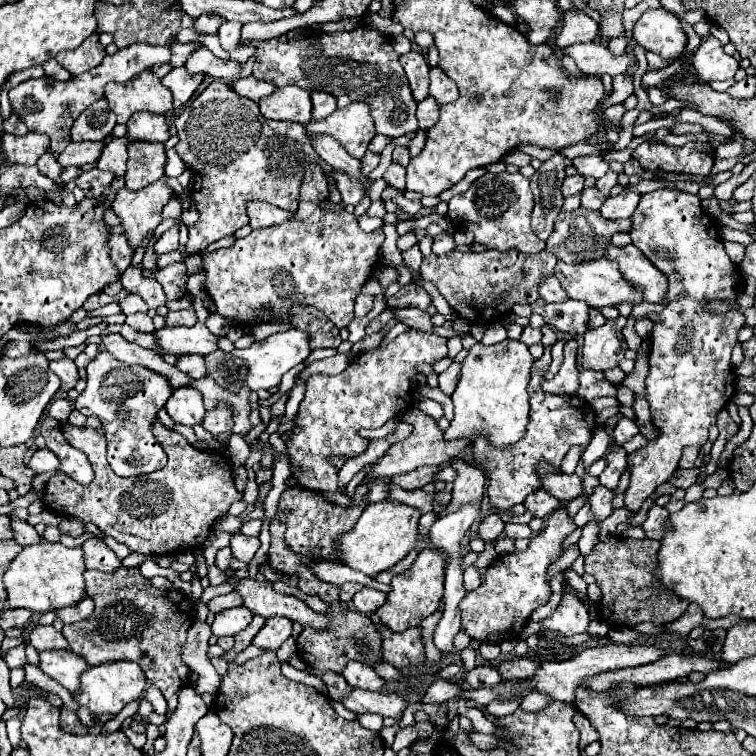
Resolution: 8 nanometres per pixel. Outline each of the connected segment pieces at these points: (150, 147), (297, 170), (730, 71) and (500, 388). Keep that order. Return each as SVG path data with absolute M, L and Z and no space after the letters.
M162 143L128 145L128 169L124 175L126 187L138 191L158 181L164 175L164 163L166 155Z
M212 81L198 97L194 97L192 103L188 103L184 111L178 115L174 127L178 129L178 139L180 139L176 145L176 153L194 175L190 197L200 213L198 223L190 229L190 239L186 245L188 253L200 253L210 243L226 235L234 235L240 227L248 225L250 219L246 213L246 205L250 201L264 201L286 211L296 211L298 189L302 185L304 167L308 167L310 163L324 165L324 161L314 151L312 141L302 123L270 121L262 117L254 101L246 97L238 97L230 89L230 85L222 81Z
M708 35L692 53L692 67L702 81L710 83L732 79L738 71L738 61L724 53L724 47L716 37Z
M506 339L506 341L490 345L490 347L476 343L462 363L462 377L456 385L456 391L452 393L454 419L452 419L450 427L444 431L444 439L446 441L468 439L472 445L476 439L484 437L496 449L504 449L504 447L518 443L524 437L526 425L528 425L528 381L530 381L532 363L534 363L534 359L532 359L528 347L520 345L520 341Z

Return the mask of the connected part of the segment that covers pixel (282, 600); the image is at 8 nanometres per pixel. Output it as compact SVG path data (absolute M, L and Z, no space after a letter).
M244 579L242 583L238 583L238 593L242 595L244 605L254 615L260 615L264 619L280 615L316 631L330 629L330 617L326 617L328 613L316 613L298 597L276 593L270 581L256 583L254 579Z

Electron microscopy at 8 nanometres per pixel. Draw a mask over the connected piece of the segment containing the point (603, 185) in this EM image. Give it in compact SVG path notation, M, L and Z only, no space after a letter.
M608 171L602 179L598 179L598 181L596 181L596 187L598 187L604 195L608 195L608 193L610 193L610 189L612 189L616 183L618 183L618 181L616 181L616 173L614 173L614 171Z

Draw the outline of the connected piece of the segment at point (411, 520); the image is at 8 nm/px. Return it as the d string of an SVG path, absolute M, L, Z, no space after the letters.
M380 501L380 503L368 505L360 515L358 523L348 533L342 533L336 537L334 549L338 559L348 567L366 573L368 577L376 577L378 573L396 565L402 557L406 557L410 549L414 549L418 541L416 525L420 515L422 513L418 513L418 509L402 503Z

